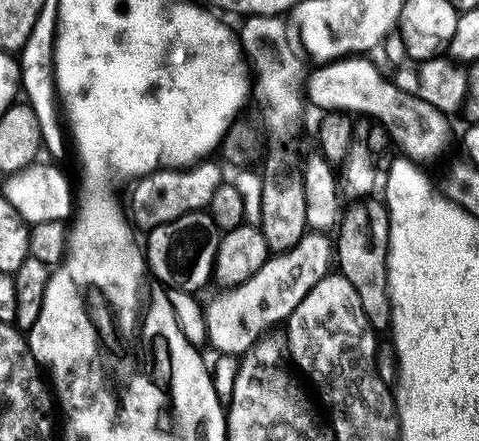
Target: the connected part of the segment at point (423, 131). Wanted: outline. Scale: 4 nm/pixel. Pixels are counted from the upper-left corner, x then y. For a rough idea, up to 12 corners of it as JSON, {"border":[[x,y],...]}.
{"border":[[364,55],[309,72],[307,102],[368,115],[415,163],[440,156],[449,118]]}

